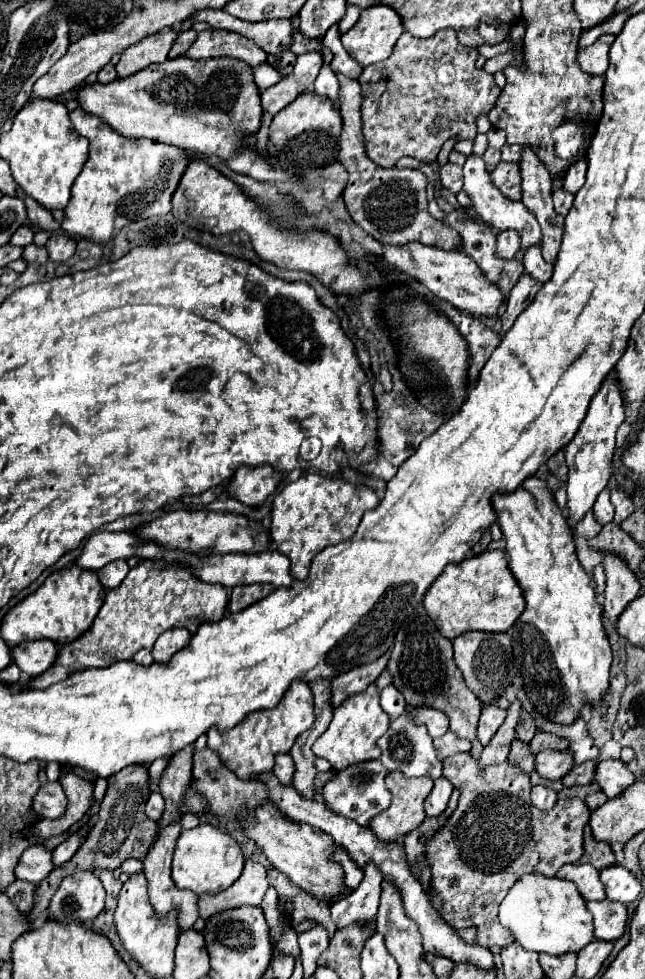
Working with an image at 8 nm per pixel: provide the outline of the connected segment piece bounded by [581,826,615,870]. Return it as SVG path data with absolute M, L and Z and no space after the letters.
M585 826L585 852L581 856L581 862L589 862L597 870L603 870L603 868L615 864L615 856L611 852L611 846L607 842L597 842L593 838L589 826Z

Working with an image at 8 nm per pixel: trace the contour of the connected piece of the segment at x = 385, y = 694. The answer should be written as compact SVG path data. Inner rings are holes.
M389 684L387 688L381 690L381 706L391 716L391 720L395 720L405 712L407 704L403 700L403 694L393 684Z

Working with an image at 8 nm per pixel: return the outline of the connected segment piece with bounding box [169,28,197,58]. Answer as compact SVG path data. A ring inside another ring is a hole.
M189 28L185 32L179 32L177 38L175 38L175 46L171 46L169 58L177 58L177 56L185 54L189 50L189 46L195 42L195 38L197 38L197 32L193 28Z

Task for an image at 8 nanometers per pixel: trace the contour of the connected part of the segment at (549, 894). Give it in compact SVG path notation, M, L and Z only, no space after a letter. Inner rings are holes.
M527 874L513 884L507 896L501 902L501 920L499 920L511 934L515 942L521 944L525 950L531 952L545 952L545 954L565 954L565 952L579 952L585 944L593 940L593 918L585 908L585 900L577 892L573 882L561 878L547 878L543 874Z

